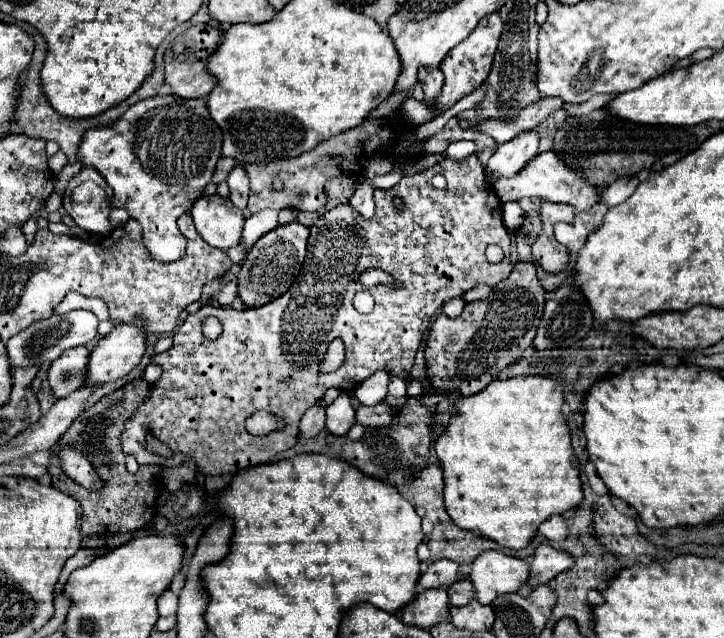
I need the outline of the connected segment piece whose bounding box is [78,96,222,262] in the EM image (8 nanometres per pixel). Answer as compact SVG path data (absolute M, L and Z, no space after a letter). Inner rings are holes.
M154 96L134 104L110 126L86 130L78 148L78 162L96 168L112 188L112 208L124 208L144 228L144 242L156 260L172 262L186 252L186 238L176 226L178 216L188 212L210 182L222 150L222 130L214 124L206 100L186 100L180 96Z

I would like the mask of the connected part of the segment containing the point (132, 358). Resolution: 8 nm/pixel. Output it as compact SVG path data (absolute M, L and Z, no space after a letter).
M116 324L108 336L104 336L92 350L92 356L90 356L90 364L88 364L88 376L86 380L92 380L92 382L98 382L98 384L106 384L106 382L114 382L122 376L126 376L128 372L132 372L144 352L146 352L146 334L148 330L142 326L142 324Z

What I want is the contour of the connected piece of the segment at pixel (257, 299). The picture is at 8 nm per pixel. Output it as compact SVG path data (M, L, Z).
M292 222L268 232L252 246L238 272L238 296L242 298L242 304L246 308L264 306L270 300L282 296L292 286L306 256L306 242L308 242L308 228L302 226L300 222Z

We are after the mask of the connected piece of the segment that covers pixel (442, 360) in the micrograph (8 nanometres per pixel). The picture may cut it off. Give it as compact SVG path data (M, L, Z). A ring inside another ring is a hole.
M518 262L512 270L512 274L502 280L498 286L494 286L492 294L486 300L478 302L468 302L460 318L448 318L446 314L440 314L436 322L432 324L430 336L426 338L426 348L424 348L424 358L426 358L426 376L432 384L432 388L438 394L444 392L456 392L460 396L472 396L482 392L494 378L492 374L498 374L500 370L496 368L496 356L498 350L506 348L508 344L518 346L520 350L526 350L532 346L536 328L540 324L544 310L544 288L540 286L536 278L536 266L532 262Z

